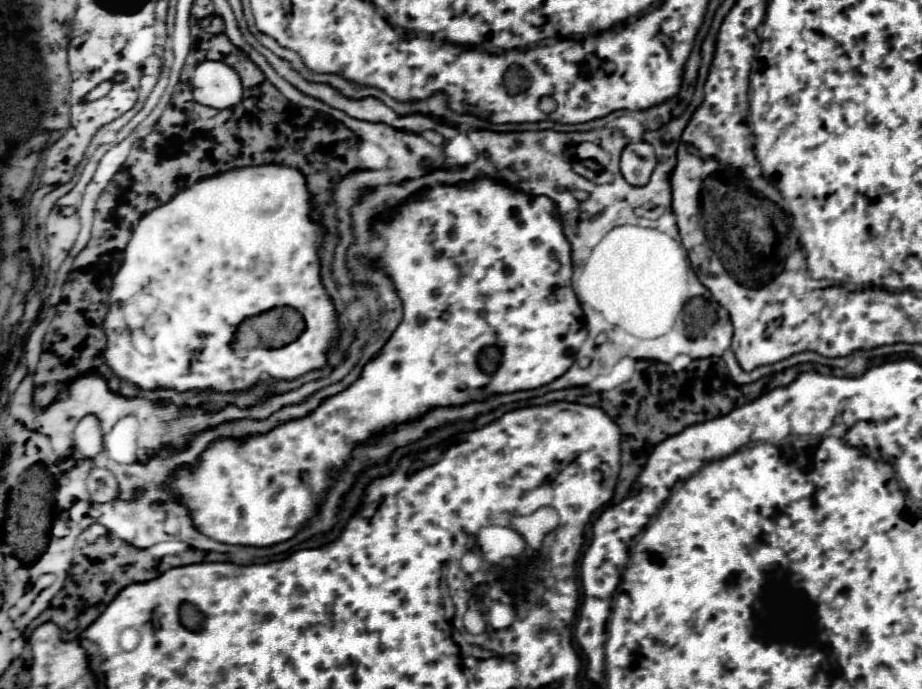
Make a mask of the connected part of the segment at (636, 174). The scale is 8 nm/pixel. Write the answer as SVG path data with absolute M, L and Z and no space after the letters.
M647 141L629 143L621 153L621 173L631 185L647 185L649 177L657 165L653 147Z

